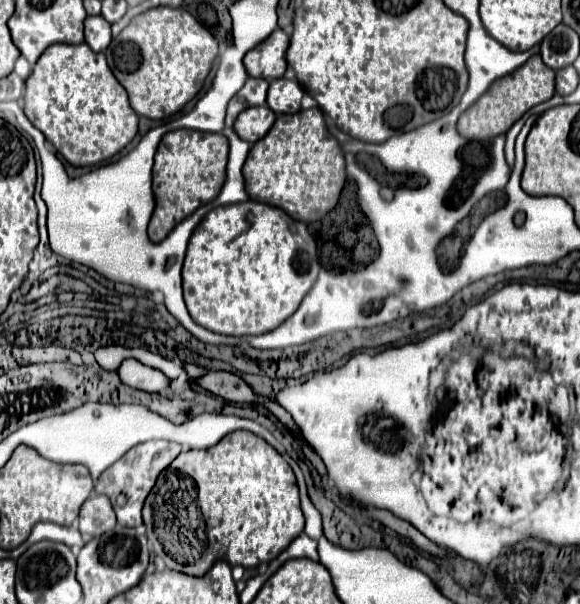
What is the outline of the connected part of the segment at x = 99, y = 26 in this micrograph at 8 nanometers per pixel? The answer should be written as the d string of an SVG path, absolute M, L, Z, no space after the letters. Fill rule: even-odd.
M87 17L85 19L85 43L93 51L105 51L111 43L111 25L103 21L103 17Z

